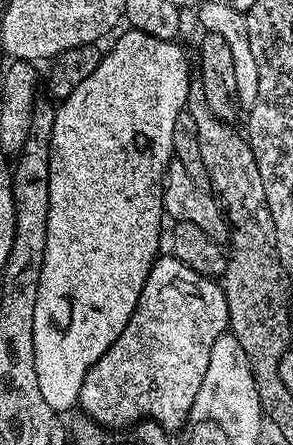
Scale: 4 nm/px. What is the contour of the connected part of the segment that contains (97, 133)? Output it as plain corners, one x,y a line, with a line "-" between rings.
127,30
116,40
116,45
112,49
105,51
98,64
98,68
85,81
82,81
68,97
59,101
56,109
56,117
54,118
54,126
52,127
52,137
50,138
50,210
46,218
46,254
42,262
42,278
38,282
38,302
34,302
34,374
38,374
38,390
42,390
42,398
46,398
46,403
58,413
68,414
79,405
80,391
82,390
82,382
86,382
86,374
94,366
94,362
98,362
98,358
102,358
102,354
106,354
106,350
110,350
110,346
118,338
118,334
122,334
122,330
126,330
126,322
130,322
130,318
134,314
134,306
138,306
138,298
142,294
142,286
146,282
146,278
152,269
152,263
158,259
159,253
159,236
166,220
164,211
164,172
168,169
168,163
173,160
172,143
174,142
174,122
178,118
180,112
185,111
188,102
188,85
190,77
188,77
188,56
179,48
176,40
159,40
145,32
135,30

